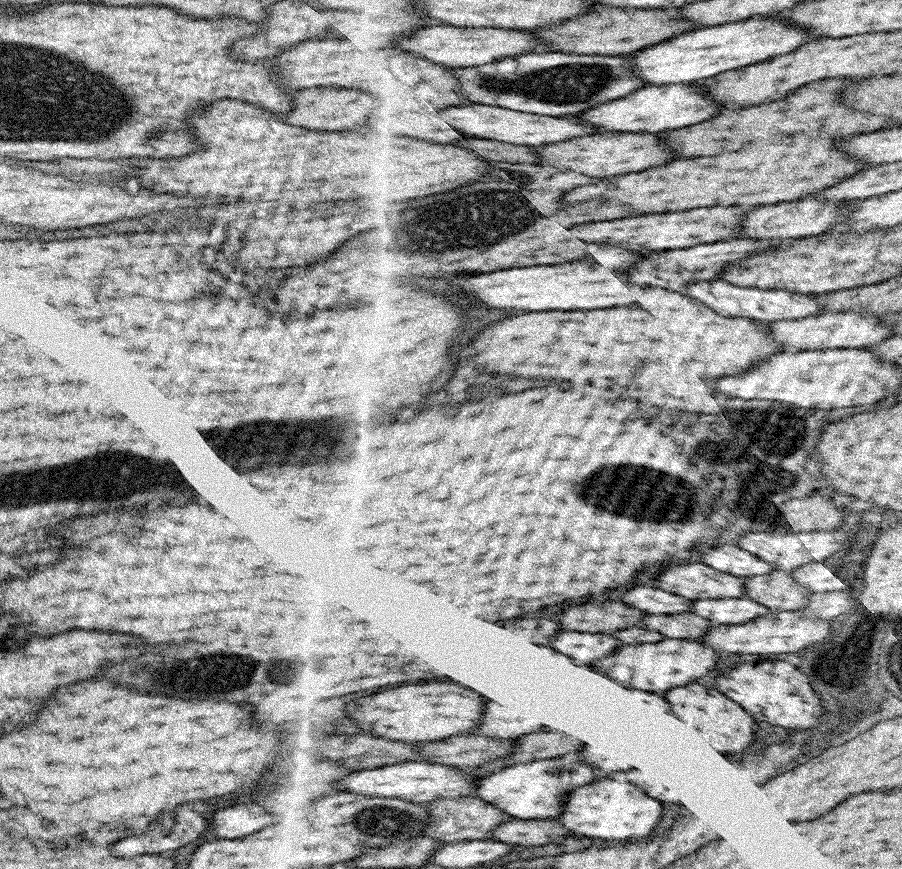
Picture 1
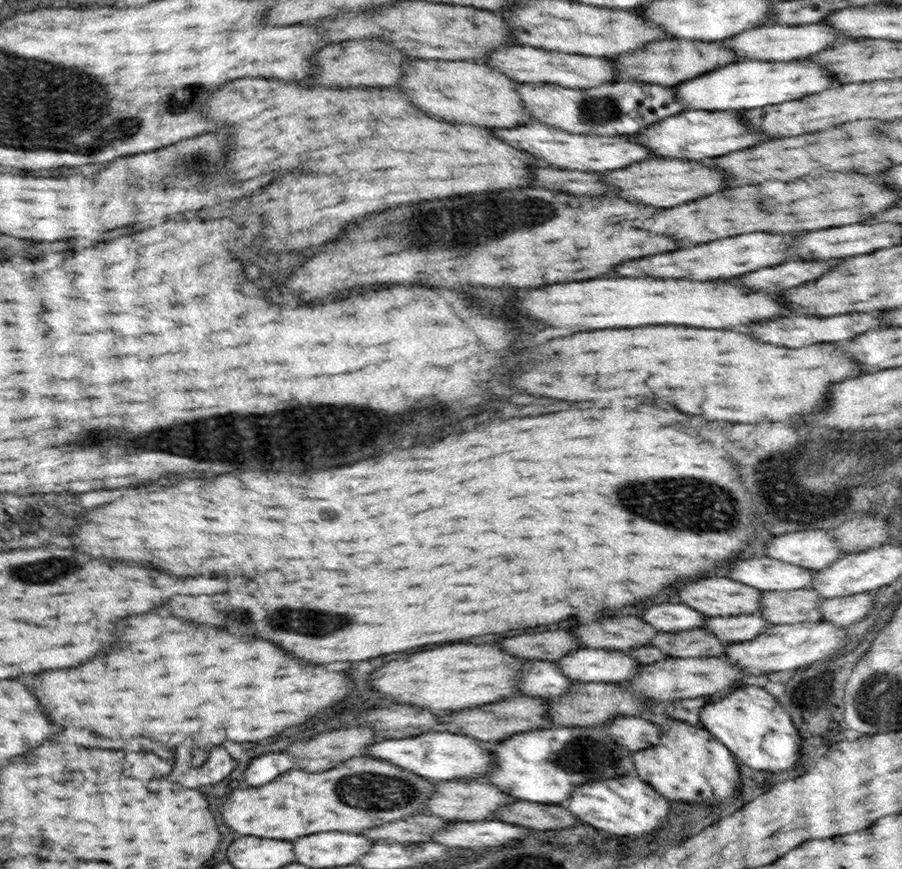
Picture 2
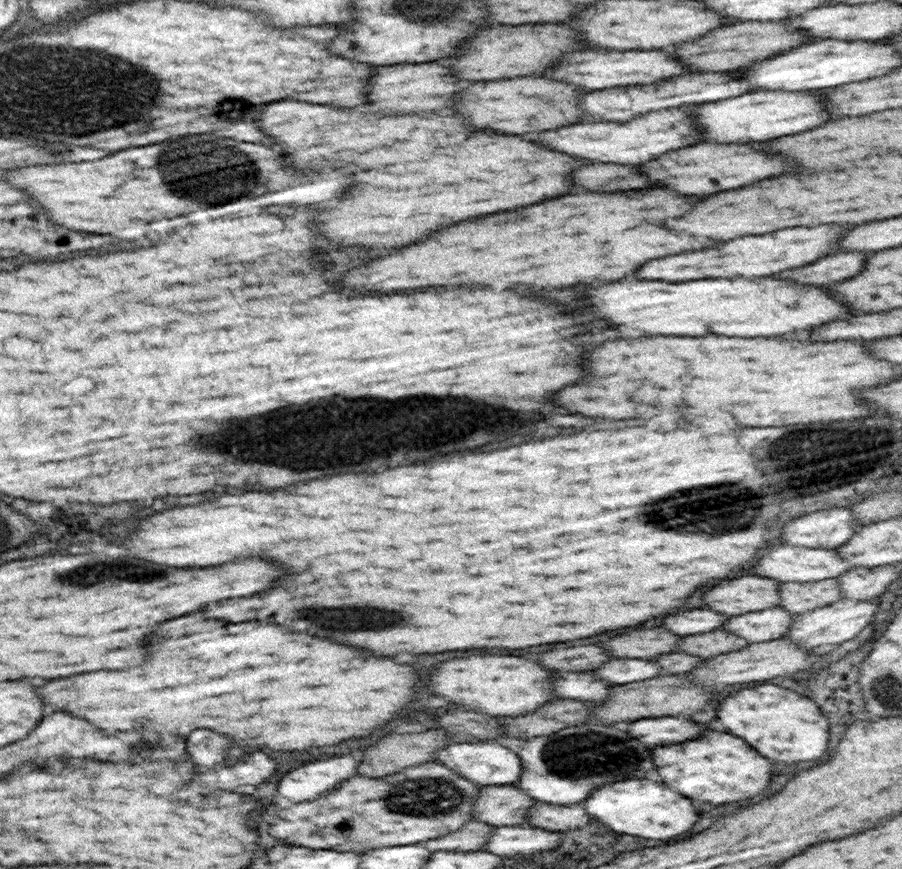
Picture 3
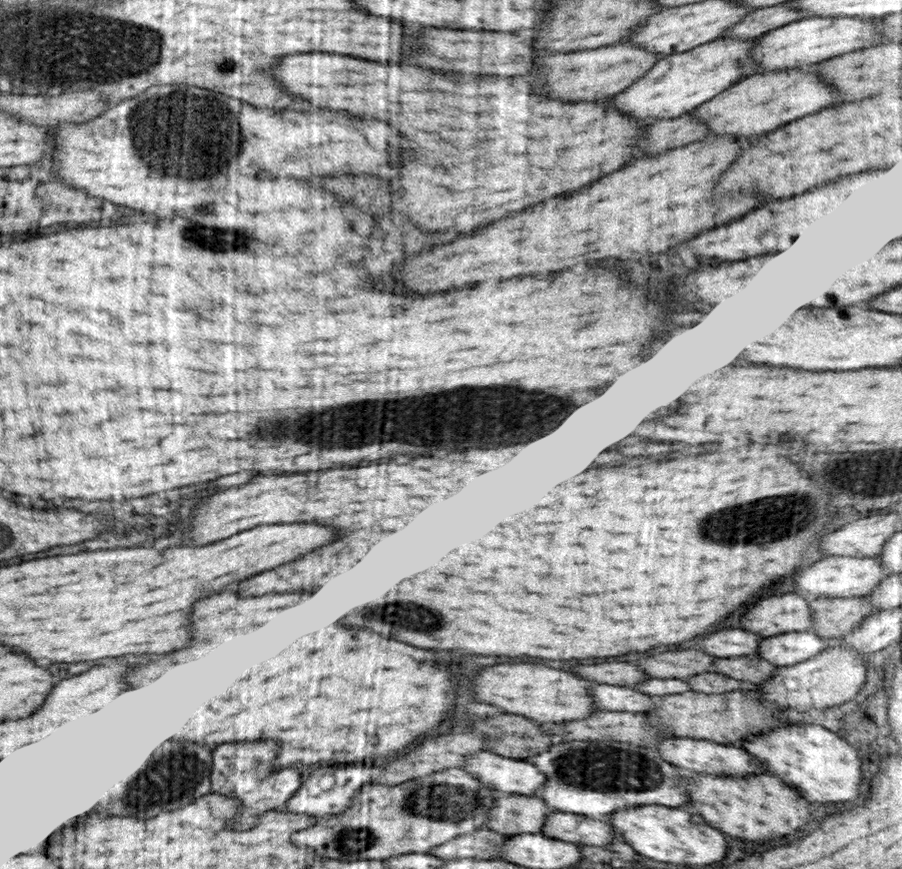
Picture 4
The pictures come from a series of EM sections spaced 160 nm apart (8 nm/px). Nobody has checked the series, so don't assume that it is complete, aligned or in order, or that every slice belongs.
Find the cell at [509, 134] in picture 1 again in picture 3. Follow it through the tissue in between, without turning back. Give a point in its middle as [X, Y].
[617, 143]

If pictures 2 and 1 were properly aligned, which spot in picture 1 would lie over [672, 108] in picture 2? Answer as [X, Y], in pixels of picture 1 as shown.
[677, 73]

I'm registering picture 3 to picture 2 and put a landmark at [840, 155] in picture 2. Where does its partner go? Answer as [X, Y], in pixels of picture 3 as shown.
[851, 145]

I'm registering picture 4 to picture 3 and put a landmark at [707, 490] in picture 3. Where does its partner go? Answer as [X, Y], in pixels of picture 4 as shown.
[718, 511]

